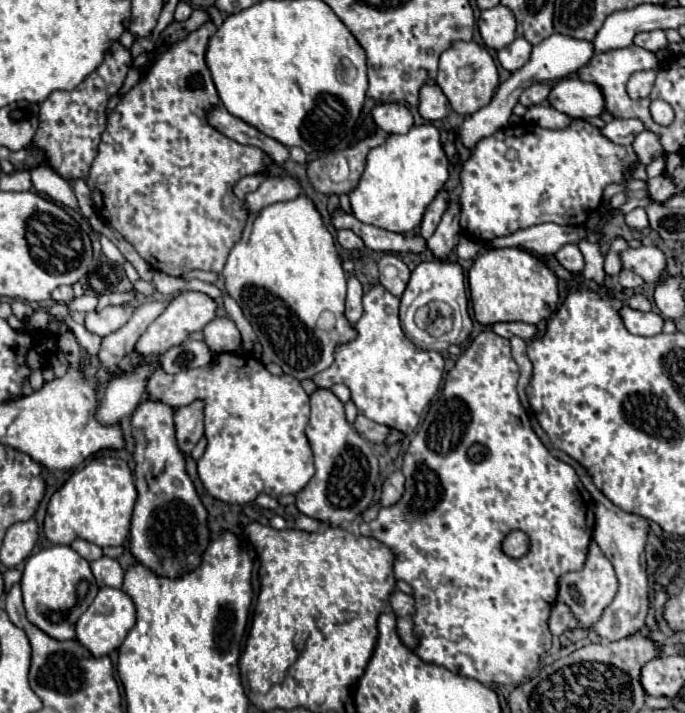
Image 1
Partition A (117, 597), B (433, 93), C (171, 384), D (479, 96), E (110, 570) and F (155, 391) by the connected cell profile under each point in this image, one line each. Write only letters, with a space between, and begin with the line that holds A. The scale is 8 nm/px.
A
B
C F
D
E

